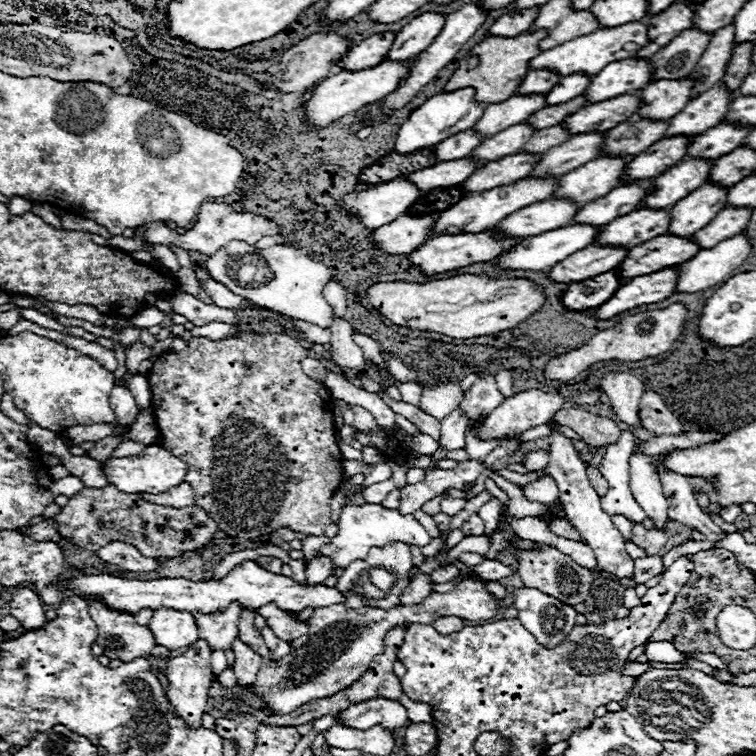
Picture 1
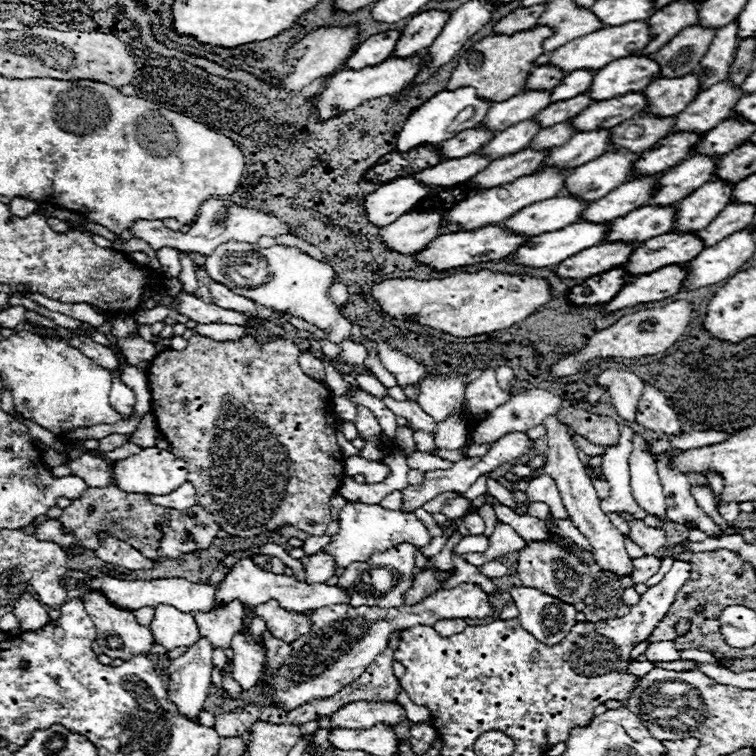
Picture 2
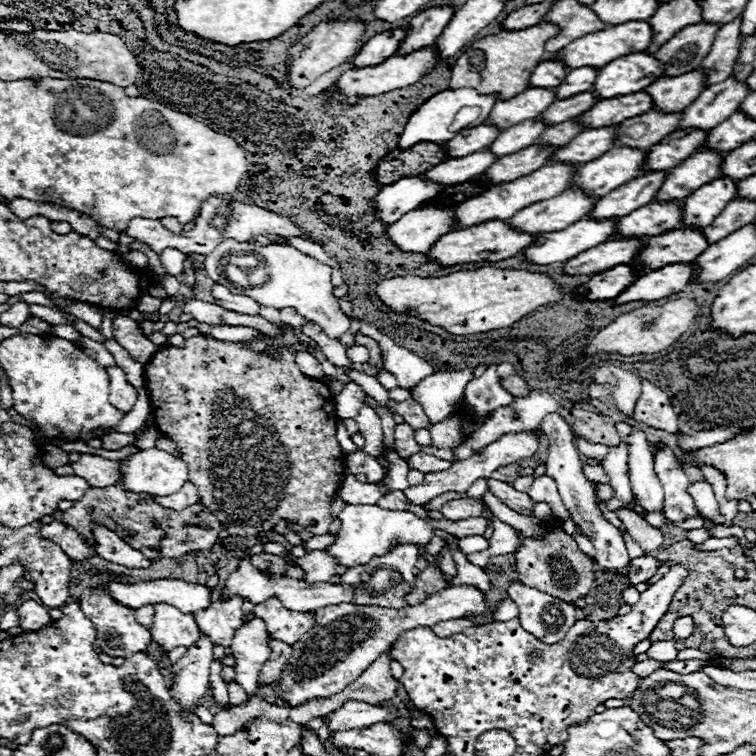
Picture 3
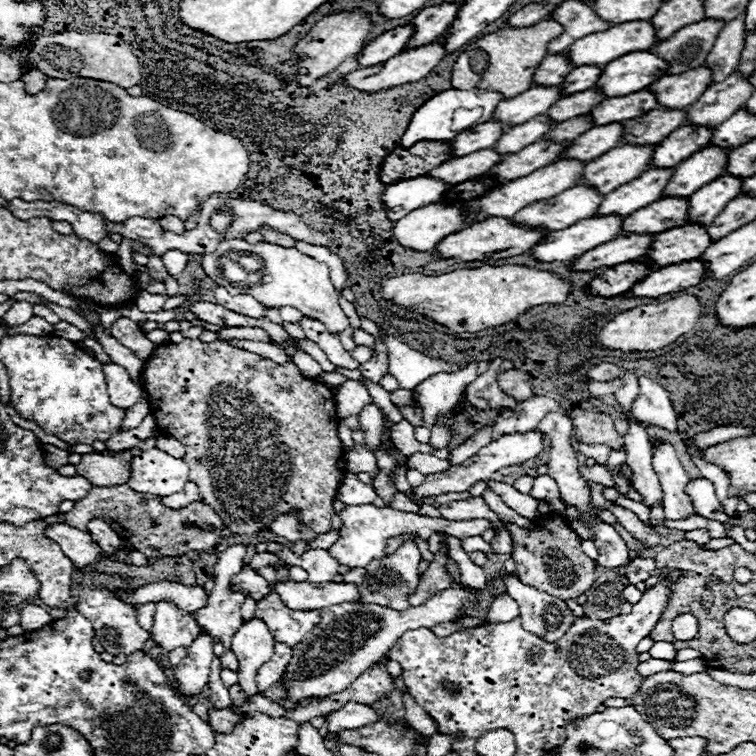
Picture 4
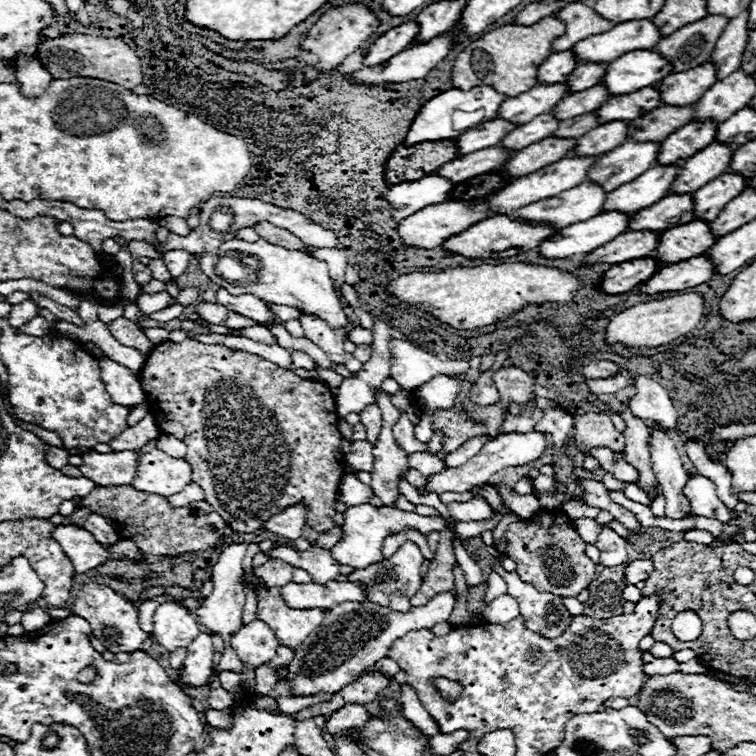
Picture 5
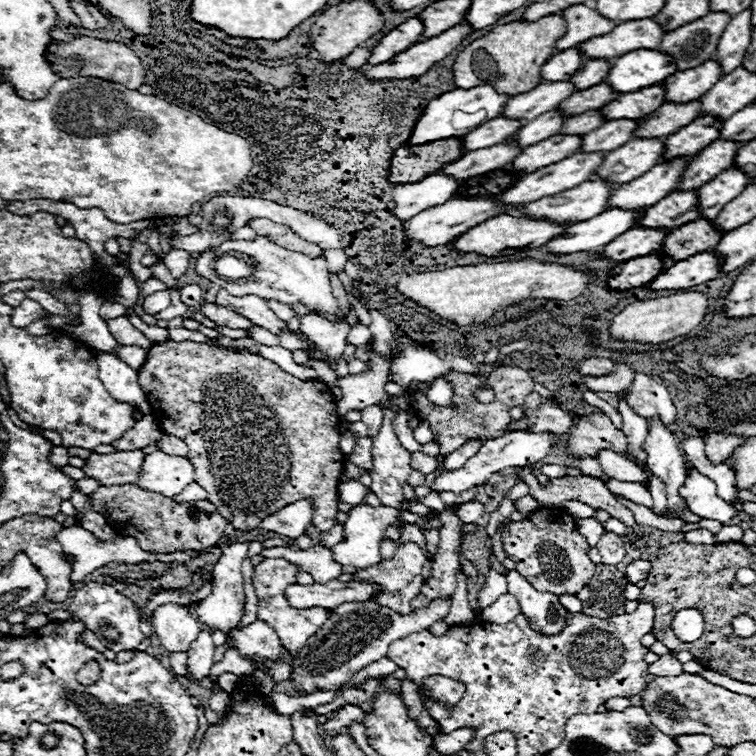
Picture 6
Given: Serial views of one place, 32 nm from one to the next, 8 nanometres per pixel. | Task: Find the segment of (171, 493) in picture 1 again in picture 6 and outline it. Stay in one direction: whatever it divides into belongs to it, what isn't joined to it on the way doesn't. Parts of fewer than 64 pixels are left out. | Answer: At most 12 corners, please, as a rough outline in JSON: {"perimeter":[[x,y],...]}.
{"perimeter":[[196,482],[182,494],[172,498],[174,502],[206,500],[206,490]]}

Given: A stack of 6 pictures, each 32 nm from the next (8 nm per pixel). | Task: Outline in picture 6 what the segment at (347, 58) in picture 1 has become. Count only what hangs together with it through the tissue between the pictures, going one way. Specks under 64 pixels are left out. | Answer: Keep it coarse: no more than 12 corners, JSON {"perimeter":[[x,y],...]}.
{"perimeter":[[410,18],[372,48],[366,64],[382,64],[422,38],[422,22]]}

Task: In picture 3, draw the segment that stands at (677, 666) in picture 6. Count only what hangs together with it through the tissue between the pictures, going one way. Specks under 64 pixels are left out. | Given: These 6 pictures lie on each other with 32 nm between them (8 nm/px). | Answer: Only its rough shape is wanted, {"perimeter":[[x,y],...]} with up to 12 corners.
{"perimeter":[[644,660],[632,666],[634,674],[644,676],[662,668],[660,662]]}

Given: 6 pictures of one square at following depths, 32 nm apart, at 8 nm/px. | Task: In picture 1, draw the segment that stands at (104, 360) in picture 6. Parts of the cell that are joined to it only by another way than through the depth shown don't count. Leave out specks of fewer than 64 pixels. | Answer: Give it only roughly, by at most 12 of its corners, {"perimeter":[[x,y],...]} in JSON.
{"perimeter":[[116,386],[110,406],[116,414],[112,424],[132,426],[138,406],[130,390]]}

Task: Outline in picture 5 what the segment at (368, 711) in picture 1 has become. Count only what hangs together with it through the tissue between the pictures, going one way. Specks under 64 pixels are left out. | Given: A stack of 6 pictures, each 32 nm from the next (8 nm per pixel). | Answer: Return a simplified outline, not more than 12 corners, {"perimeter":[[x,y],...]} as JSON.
{"perimeter":[[346,704],[330,714],[328,734],[362,728],[372,714],[360,704]]}

